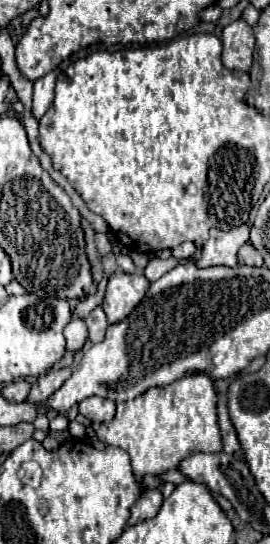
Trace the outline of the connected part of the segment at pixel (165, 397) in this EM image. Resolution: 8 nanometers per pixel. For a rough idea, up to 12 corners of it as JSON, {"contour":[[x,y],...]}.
{"contour":[[195,373],[119,403],[88,438],[137,479],[223,451],[217,393]]}

